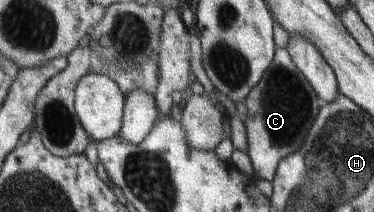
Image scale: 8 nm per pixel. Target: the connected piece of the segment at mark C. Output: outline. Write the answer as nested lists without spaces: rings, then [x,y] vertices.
[[[276,46],[274,62],[242,105],[248,130],[248,152],[255,178],[273,182],[279,164],[304,146],[311,128],[321,112],[322,99],[303,72],[294,64],[287,47]]]

